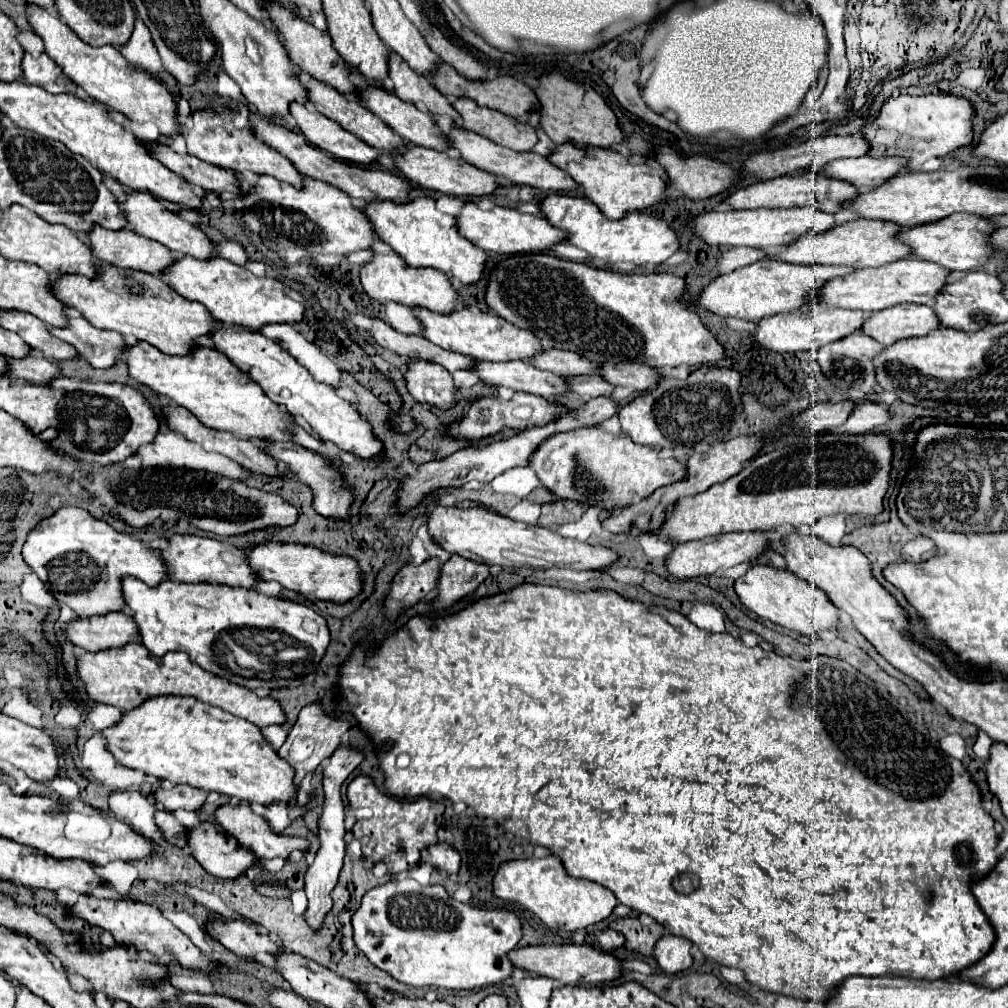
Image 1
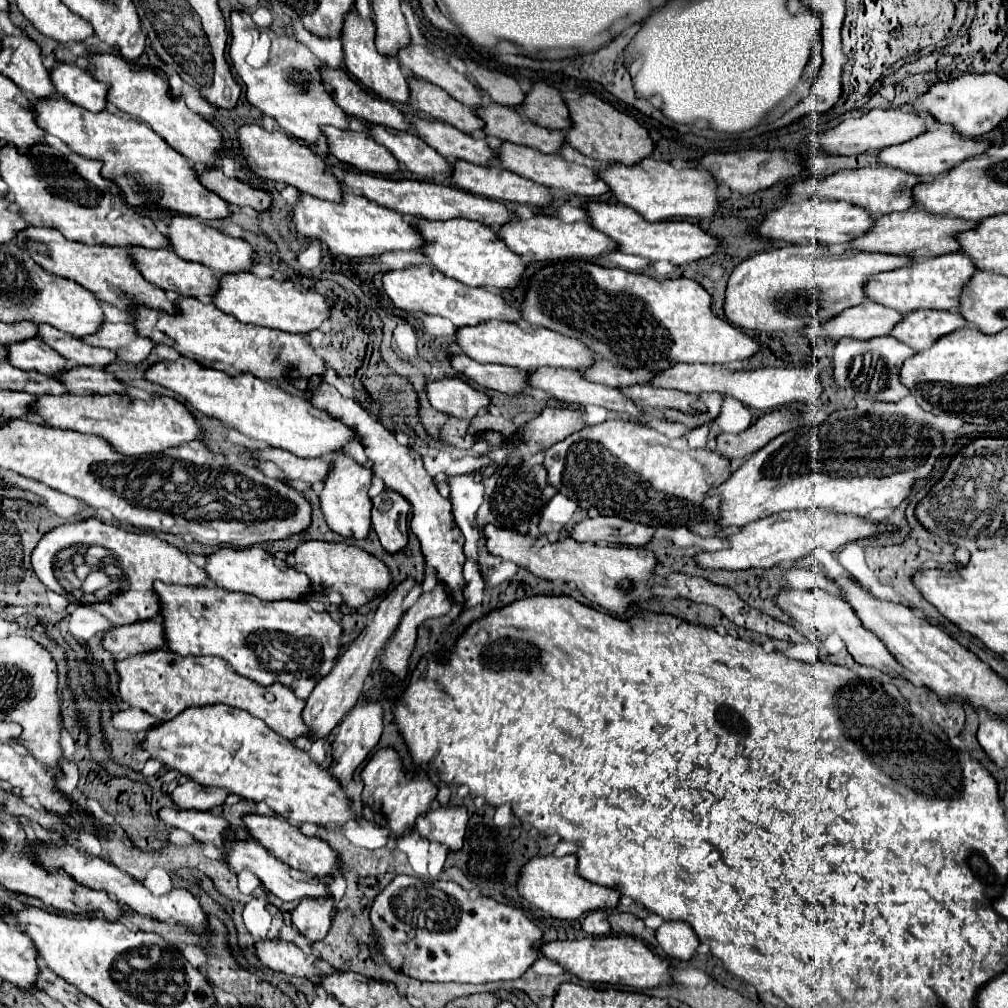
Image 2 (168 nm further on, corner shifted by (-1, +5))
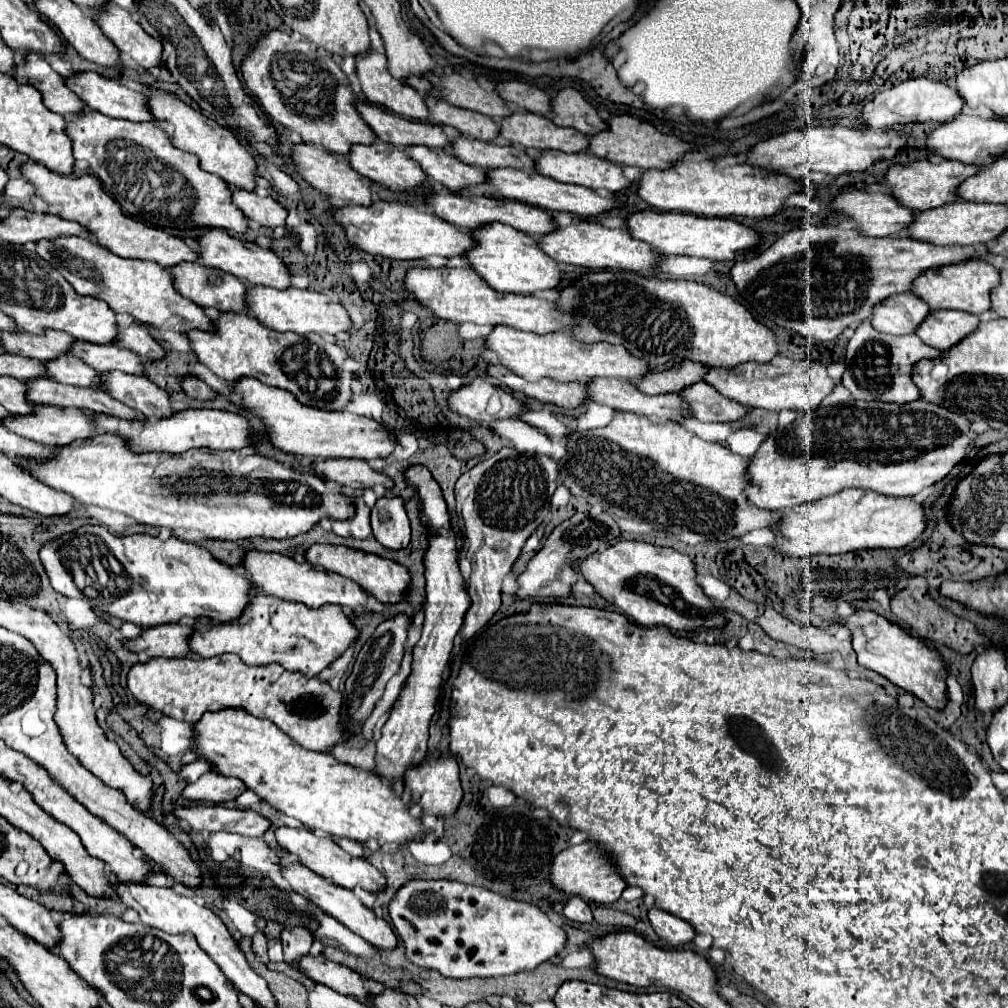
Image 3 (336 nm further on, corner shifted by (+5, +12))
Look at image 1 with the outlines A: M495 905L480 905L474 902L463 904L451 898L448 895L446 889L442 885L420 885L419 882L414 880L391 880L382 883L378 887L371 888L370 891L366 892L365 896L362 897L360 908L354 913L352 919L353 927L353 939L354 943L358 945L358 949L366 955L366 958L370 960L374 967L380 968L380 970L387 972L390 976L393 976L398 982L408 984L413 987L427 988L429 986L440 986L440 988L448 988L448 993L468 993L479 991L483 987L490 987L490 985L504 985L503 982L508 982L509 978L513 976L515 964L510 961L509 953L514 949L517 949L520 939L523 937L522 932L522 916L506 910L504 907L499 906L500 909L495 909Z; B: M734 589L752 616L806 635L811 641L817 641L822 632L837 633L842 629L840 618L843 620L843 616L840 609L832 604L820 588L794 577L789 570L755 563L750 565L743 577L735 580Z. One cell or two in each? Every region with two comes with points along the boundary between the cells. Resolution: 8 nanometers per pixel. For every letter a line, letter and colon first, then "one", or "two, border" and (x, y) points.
A: one
B: one

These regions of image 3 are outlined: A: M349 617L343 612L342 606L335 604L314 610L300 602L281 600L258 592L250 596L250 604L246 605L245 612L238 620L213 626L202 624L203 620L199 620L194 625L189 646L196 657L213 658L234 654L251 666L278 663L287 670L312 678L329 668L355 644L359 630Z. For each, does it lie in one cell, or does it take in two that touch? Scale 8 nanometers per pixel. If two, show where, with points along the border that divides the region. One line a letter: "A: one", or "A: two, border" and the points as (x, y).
A: one

